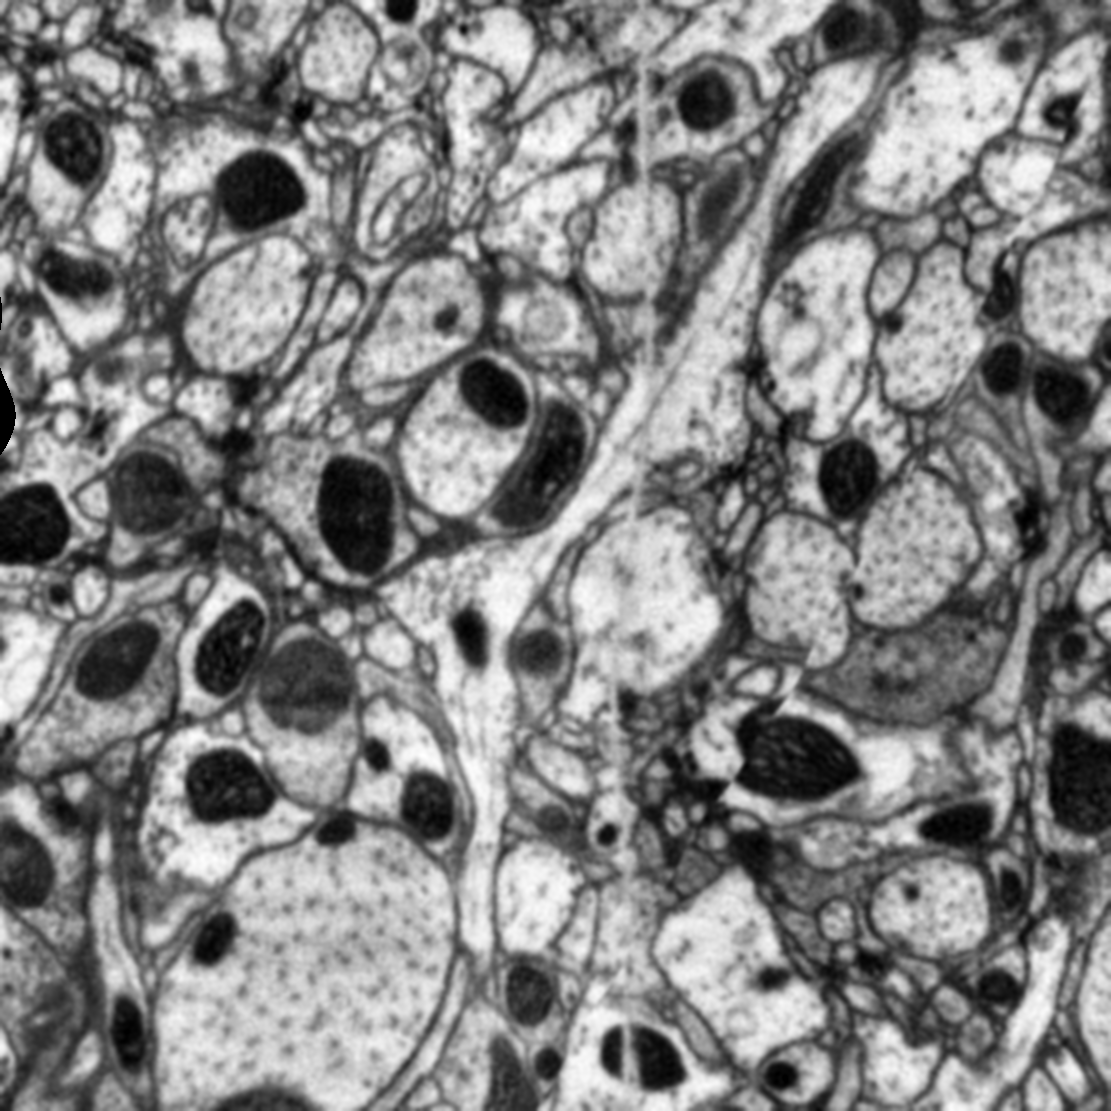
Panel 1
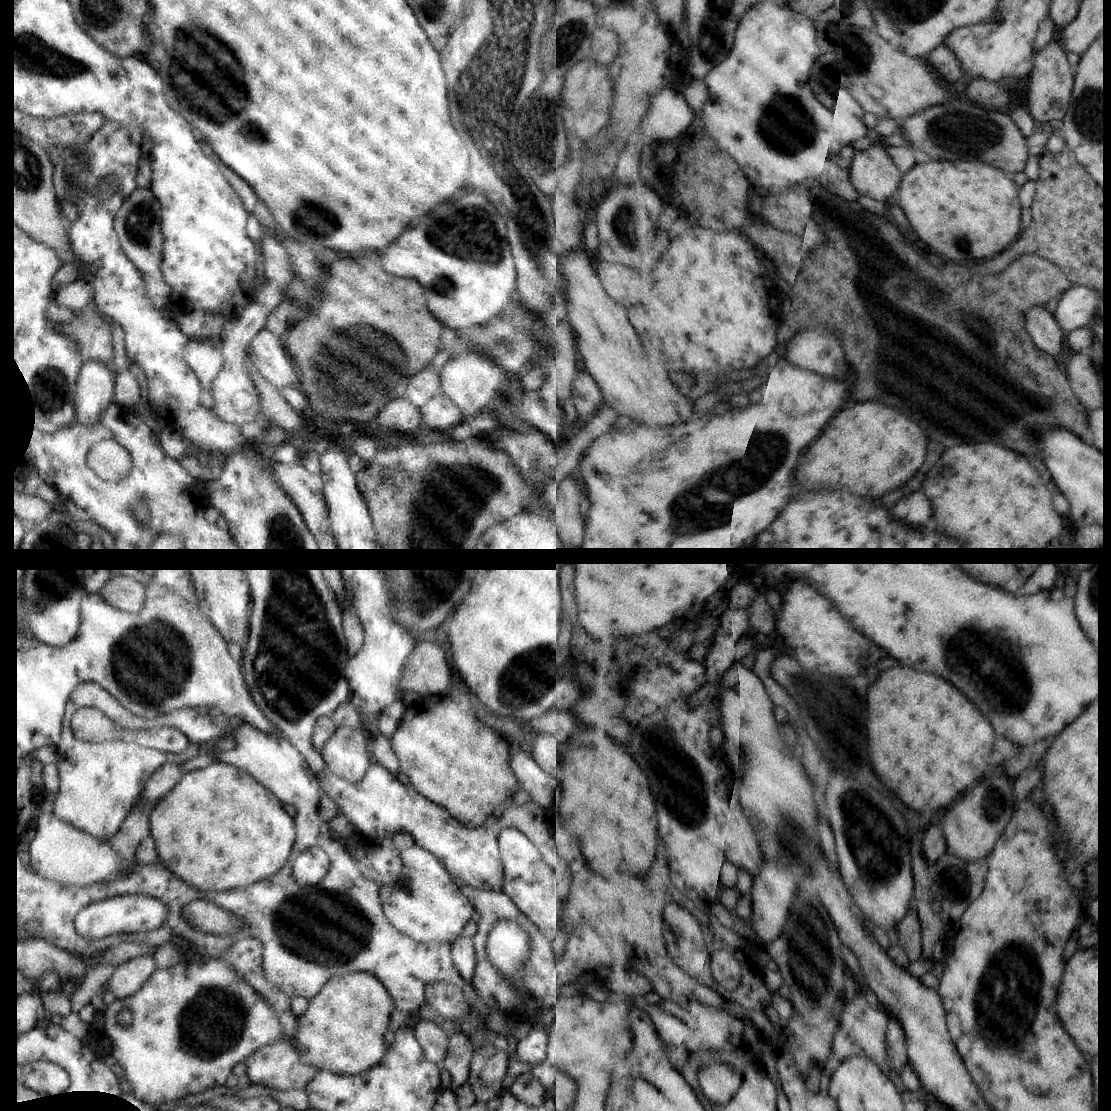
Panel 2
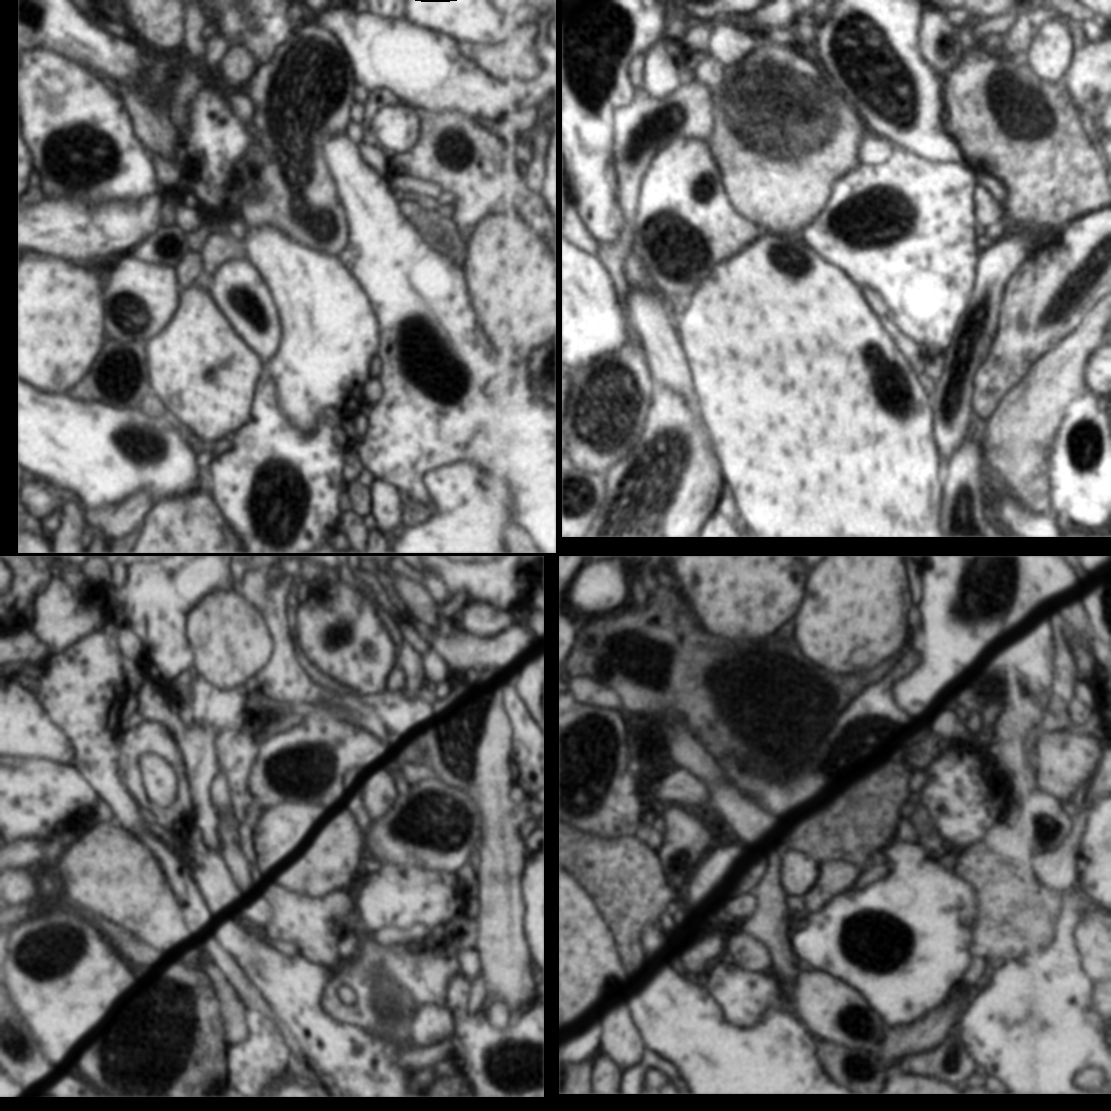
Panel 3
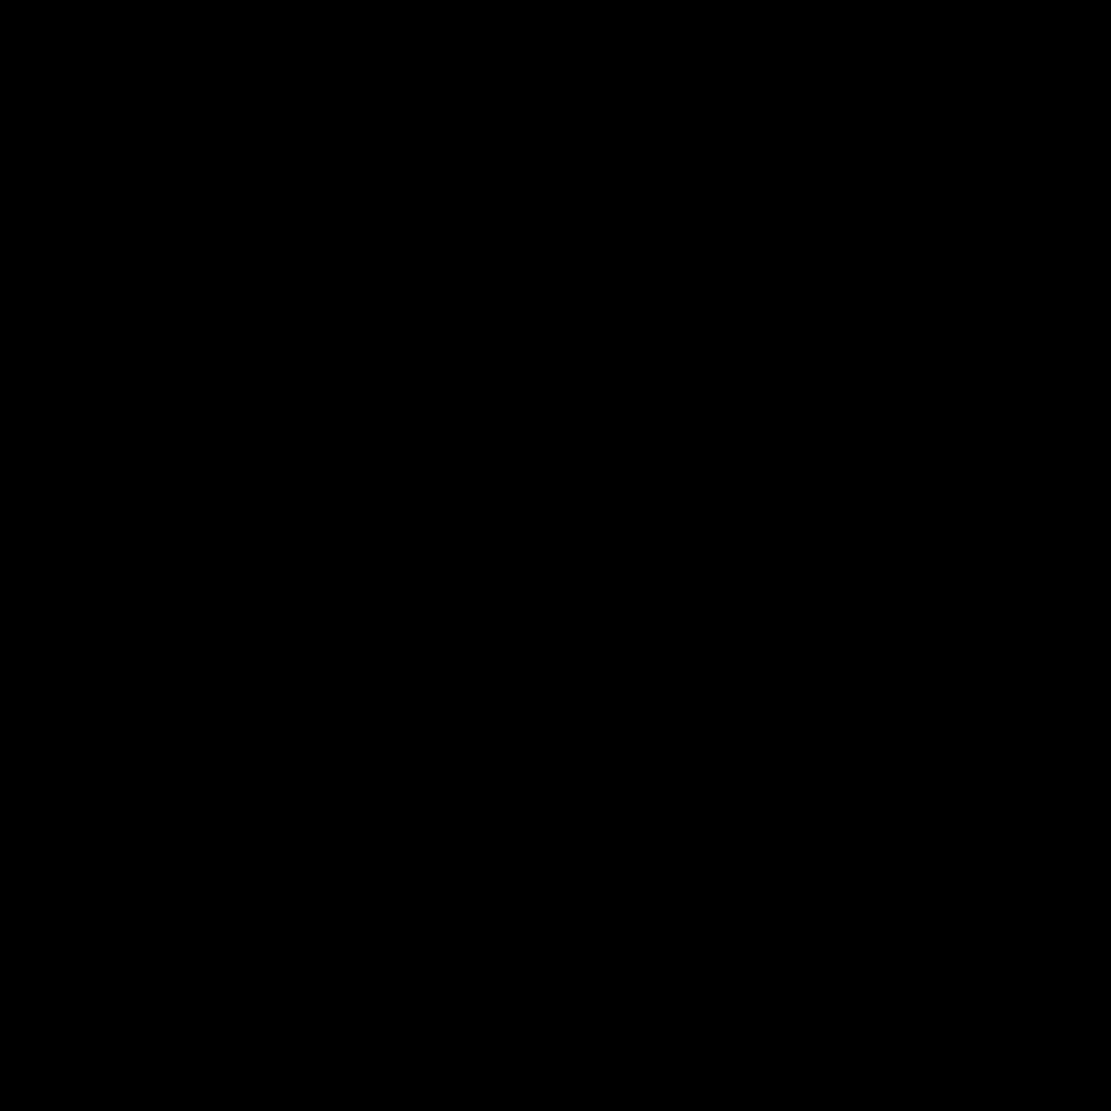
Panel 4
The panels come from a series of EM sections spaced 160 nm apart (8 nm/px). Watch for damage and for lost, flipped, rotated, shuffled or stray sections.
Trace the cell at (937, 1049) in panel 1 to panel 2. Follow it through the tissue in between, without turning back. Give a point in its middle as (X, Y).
(1001, 50)

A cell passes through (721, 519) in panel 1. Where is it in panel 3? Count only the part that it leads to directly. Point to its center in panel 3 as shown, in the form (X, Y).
(385, 502)

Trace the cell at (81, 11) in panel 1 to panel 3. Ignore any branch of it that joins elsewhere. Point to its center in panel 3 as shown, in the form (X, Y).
(484, 620)

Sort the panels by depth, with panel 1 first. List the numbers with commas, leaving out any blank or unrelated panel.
1, 3, 2

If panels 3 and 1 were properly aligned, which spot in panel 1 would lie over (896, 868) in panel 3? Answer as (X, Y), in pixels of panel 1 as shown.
(743, 913)

